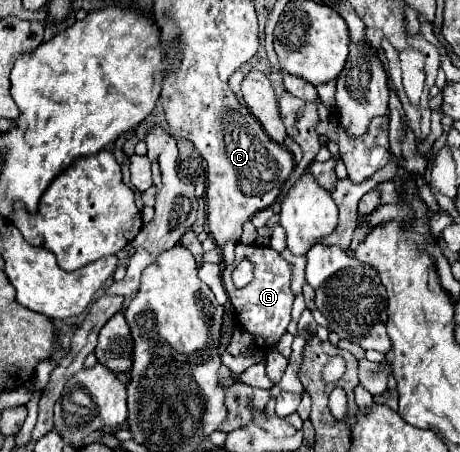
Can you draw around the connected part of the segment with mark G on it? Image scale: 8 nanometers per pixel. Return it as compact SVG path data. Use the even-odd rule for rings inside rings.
M238 243L236 259L230 267L226 267L222 271L222 279L224 279L226 293L230 297L230 303L234 307L236 319L254 337L254 345L260 347L260 349L274 347L280 341L280 337L286 333L288 325L290 325L290 311L292 311L292 303L294 303L294 293L290 289L292 263L282 259L280 253L274 251L272 247ZM244 259L248 259L254 265L254 281L250 285L246 285L244 289L236 289L230 275L236 269L236 265Z

